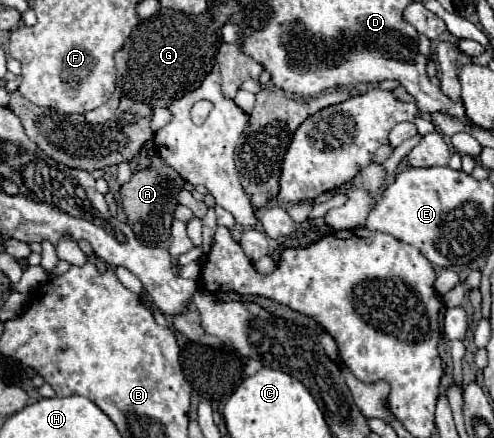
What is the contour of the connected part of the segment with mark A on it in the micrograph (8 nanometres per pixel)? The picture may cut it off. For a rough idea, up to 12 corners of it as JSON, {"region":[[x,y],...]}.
{"region":[[159,155],[121,187],[141,245],[171,233],[183,179]]}

